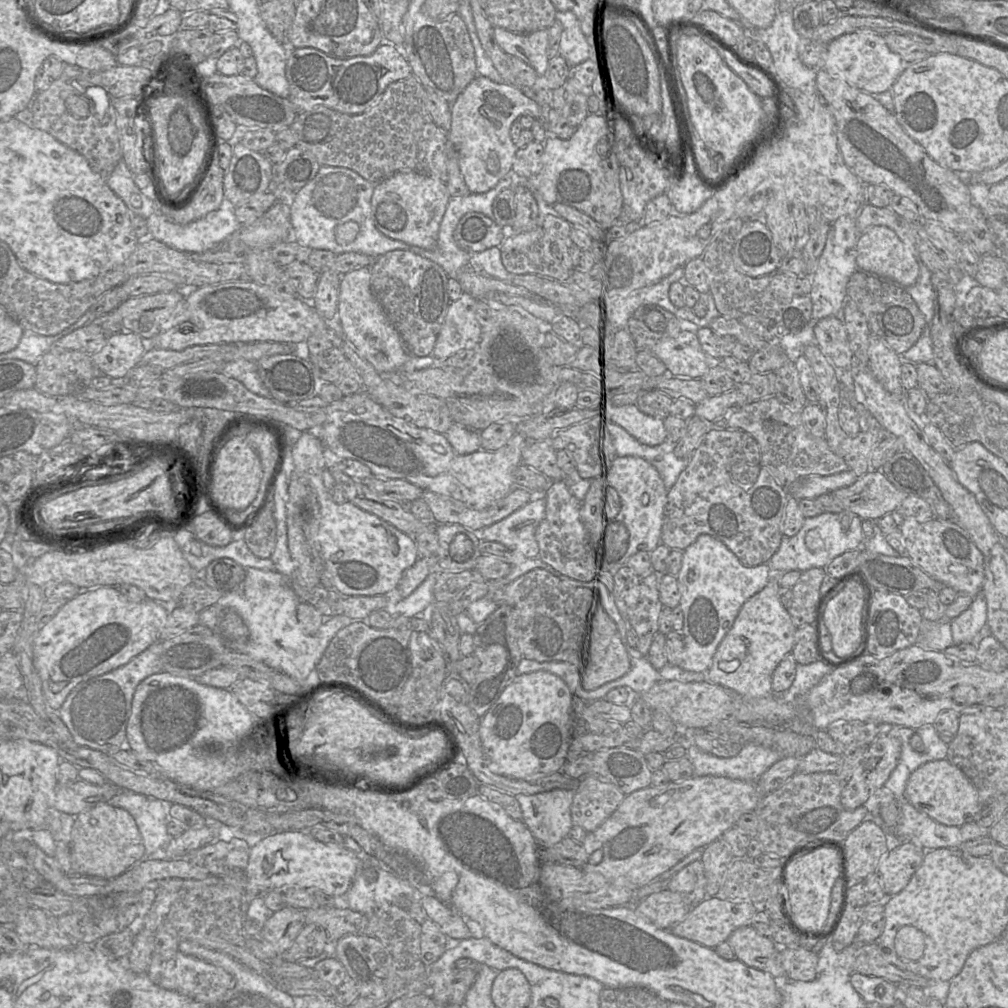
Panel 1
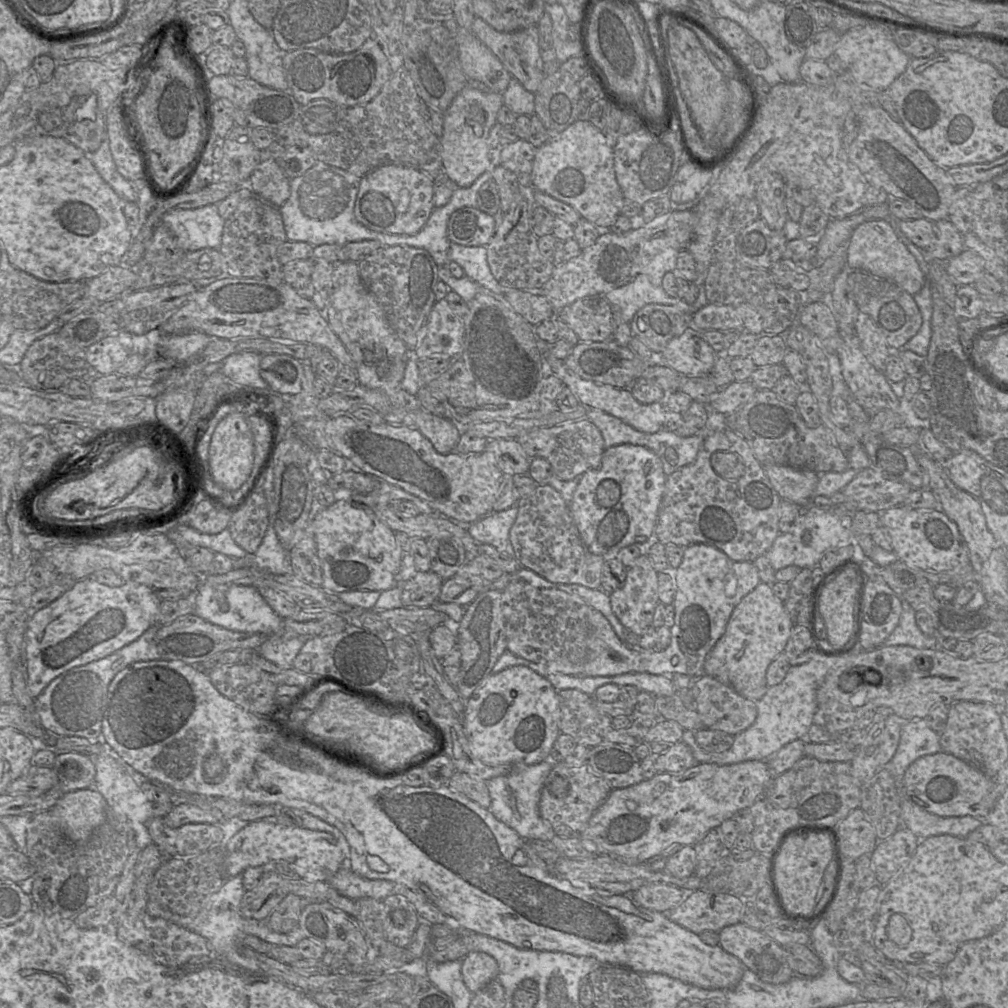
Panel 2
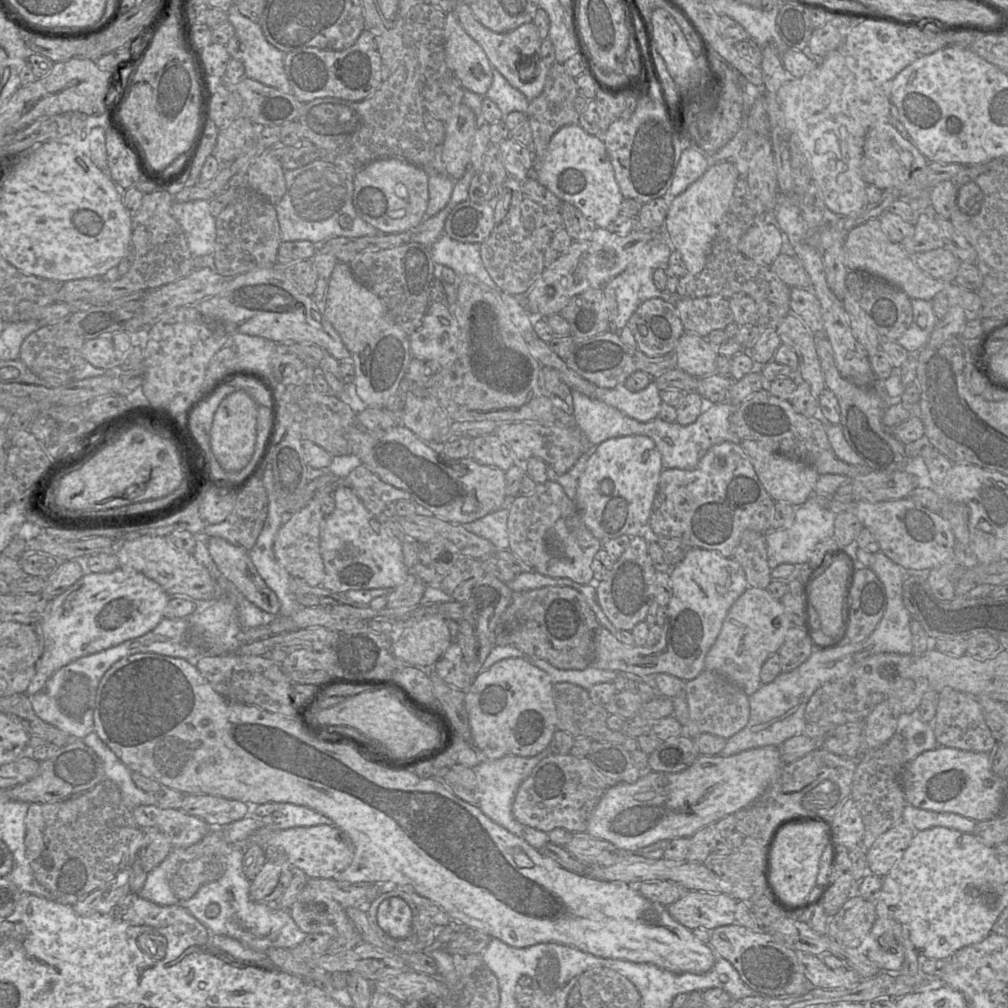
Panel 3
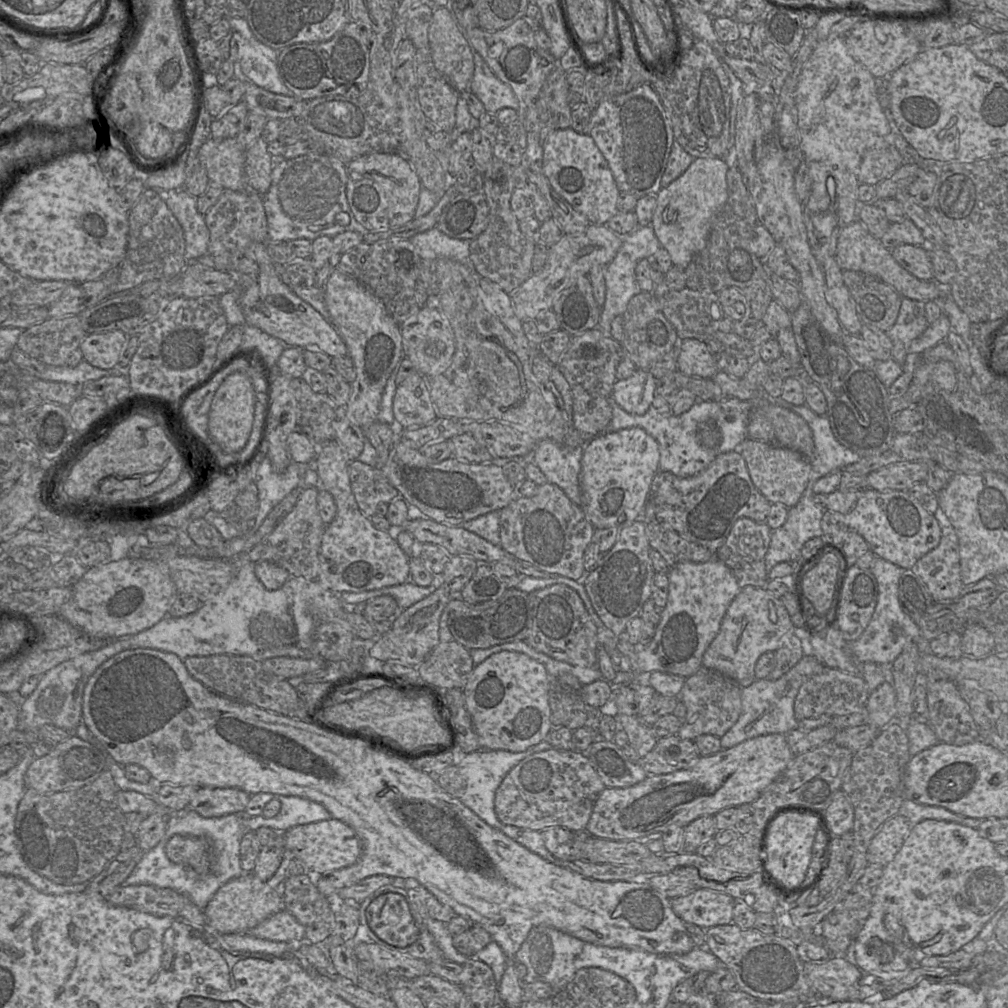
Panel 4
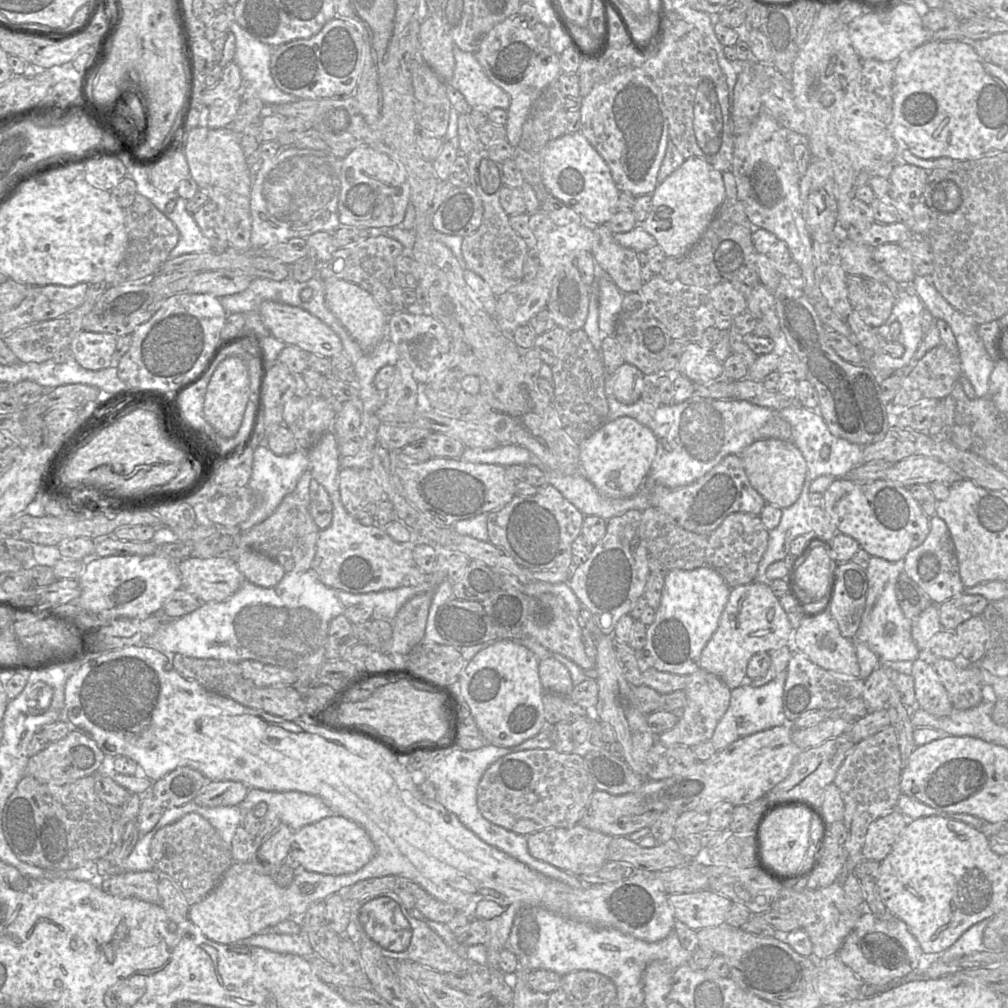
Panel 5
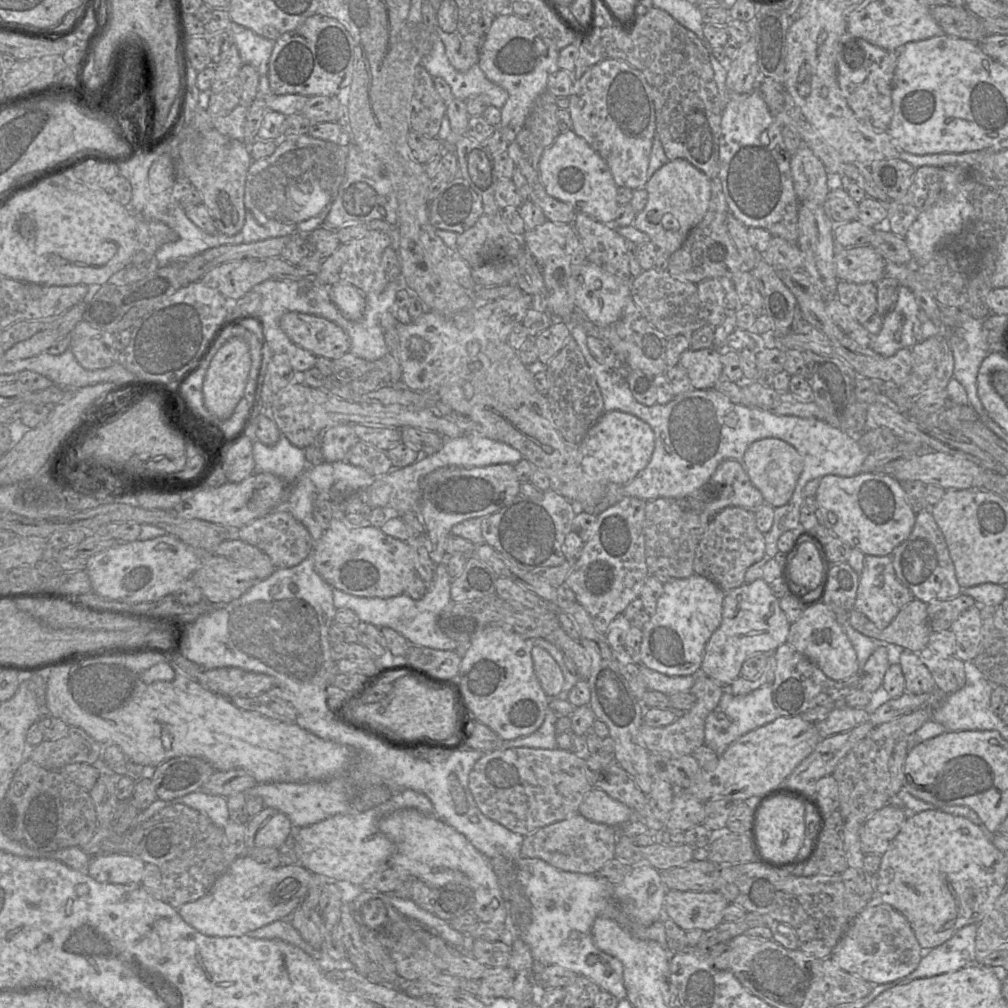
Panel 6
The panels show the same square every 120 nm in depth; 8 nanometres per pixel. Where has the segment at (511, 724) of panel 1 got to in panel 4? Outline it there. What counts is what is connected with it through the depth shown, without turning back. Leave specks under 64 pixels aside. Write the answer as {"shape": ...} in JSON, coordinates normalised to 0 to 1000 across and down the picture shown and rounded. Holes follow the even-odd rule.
{"shape":[[[496,646],[471,660],[458,685],[476,743],[519,746],[542,734],[549,722],[545,678],[541,661],[517,647]]]}

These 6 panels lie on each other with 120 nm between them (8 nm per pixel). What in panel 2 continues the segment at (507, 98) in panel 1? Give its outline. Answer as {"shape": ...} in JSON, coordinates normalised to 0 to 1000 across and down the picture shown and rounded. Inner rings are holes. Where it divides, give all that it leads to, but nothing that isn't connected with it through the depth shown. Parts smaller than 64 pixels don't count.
{"shape":[[[461,85],[439,112],[437,136],[439,173],[452,185],[465,186],[479,172],[495,164],[496,148],[486,145],[486,130],[493,122],[493,112],[499,104],[498,92],[481,92]]]}

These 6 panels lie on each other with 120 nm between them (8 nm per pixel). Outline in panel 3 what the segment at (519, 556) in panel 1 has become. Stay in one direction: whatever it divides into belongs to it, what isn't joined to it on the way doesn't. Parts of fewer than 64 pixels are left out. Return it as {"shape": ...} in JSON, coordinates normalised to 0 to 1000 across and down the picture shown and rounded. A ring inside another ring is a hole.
{"shape":[[[501,501],[497,505],[487,508],[476,515],[457,521],[463,527],[485,536],[494,546],[504,546],[504,511],[504,501]]]}

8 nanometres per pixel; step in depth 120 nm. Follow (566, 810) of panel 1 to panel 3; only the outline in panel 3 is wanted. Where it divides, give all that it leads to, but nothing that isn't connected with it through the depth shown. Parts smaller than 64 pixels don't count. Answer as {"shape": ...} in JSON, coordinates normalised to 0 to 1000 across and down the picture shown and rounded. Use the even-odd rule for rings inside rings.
{"shape":[[[542,742],[529,751],[502,749],[491,754],[478,754],[469,762],[475,784],[474,801],[477,805],[488,814],[516,830],[533,843],[545,834],[544,826],[514,815],[508,808],[508,799],[517,777],[527,768],[531,760],[546,748],[546,743]]]}

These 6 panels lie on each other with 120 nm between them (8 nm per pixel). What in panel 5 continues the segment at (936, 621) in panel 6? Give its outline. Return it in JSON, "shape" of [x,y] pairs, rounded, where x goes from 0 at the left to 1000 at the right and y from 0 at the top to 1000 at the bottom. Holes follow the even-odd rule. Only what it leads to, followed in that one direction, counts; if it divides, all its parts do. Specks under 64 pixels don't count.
{"shape":[[[954,588],[931,601],[935,625],[946,626],[953,618],[972,611],[981,596],[972,590]]]}

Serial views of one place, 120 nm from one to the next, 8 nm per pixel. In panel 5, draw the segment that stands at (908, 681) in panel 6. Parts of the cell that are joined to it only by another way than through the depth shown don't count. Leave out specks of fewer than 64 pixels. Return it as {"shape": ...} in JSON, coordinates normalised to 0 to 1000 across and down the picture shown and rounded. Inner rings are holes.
{"shape":[[[913,653],[904,658],[911,701],[929,711],[941,710],[945,699],[930,667],[924,659]]]}

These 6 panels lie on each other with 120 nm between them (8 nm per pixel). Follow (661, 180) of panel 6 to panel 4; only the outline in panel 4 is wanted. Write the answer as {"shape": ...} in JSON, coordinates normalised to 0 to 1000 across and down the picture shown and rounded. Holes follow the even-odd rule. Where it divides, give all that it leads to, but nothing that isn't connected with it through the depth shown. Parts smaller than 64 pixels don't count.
{"shape":[[[691,157],[676,176],[653,190],[646,224],[656,245],[665,252],[668,264],[680,268],[698,247],[709,216],[722,198],[723,168],[719,158]]]}

